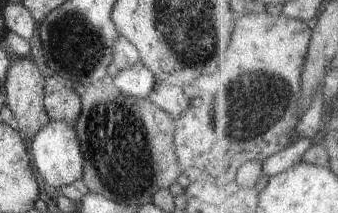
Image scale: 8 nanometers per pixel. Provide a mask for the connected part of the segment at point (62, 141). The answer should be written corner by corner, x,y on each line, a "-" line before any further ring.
61,119
50,120
45,127
42,127
30,143
29,153
31,153
37,169
37,173
41,175
41,179
45,181
50,188
58,193
61,186
75,183
82,179
84,168
84,157
80,150
79,139
75,135
75,131
71,129
69,123
61,121

